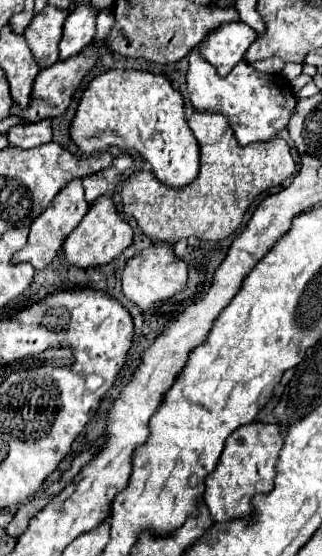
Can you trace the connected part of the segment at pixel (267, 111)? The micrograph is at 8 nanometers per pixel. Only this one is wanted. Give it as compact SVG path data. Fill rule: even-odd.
M197 49L189 55L189 71L187 71L187 93L197 111L221 113L229 121L239 145L249 145L257 141L271 141L287 127L289 115L297 105L295 95L291 93L291 85L283 75L263 75L253 69L253 65L239 61L235 71L227 77L219 77L213 65L205 63L205 59L197 53Z

